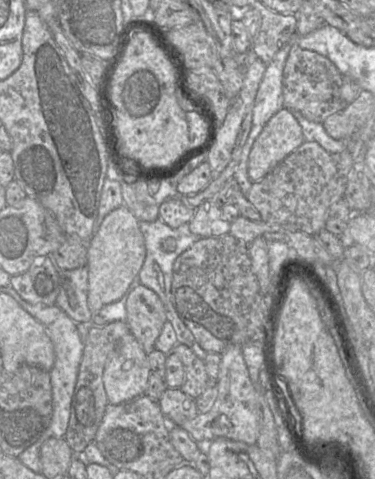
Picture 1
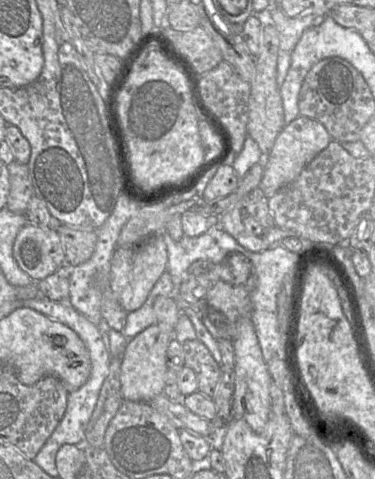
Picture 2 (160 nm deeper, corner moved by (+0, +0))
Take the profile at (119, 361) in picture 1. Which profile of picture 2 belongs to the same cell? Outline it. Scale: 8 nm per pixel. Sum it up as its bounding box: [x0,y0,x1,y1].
[121,324,174,402]

